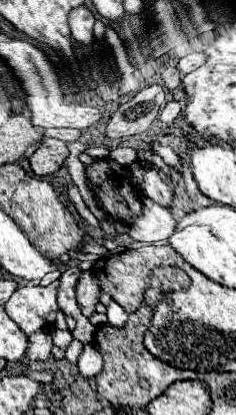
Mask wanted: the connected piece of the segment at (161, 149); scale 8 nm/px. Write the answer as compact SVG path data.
M152 141L150 147L152 147L154 153L158 153L158 155L166 161L166 165L170 165L170 167L174 167L174 169L180 169L180 159L178 159L178 155L176 155L170 147L160 145L160 143L156 143L156 141Z

